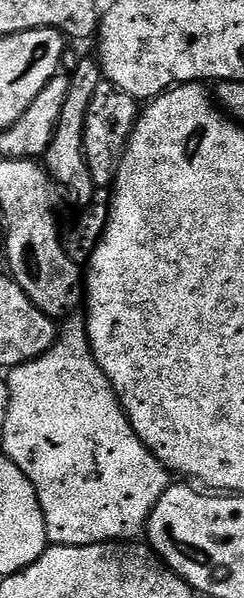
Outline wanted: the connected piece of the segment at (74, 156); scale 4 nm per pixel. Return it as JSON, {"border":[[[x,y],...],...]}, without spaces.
{"border":[[[96,58],[83,60],[74,71],[71,71],[67,102],[63,105],[63,113],[60,114],[55,137],[43,157],[43,166],[58,188],[73,187],[74,193],[85,205],[94,202],[95,188],[85,160],[83,137],[87,129],[87,109],[91,109],[91,97],[95,97],[95,89],[99,89],[102,82],[101,64]]]}

